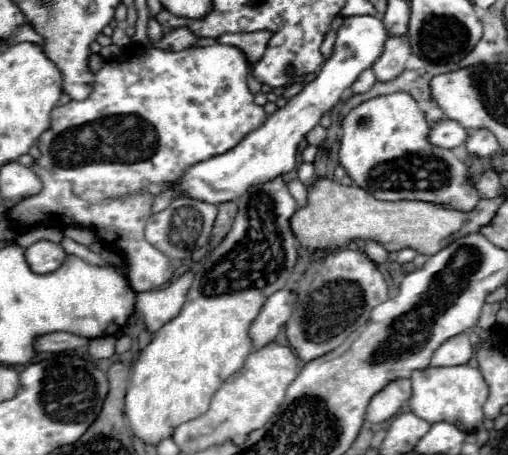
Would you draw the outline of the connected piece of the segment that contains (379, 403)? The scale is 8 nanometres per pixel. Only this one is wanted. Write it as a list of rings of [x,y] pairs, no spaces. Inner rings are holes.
[[[407,378],[393,380],[371,398],[365,418],[373,424],[381,424],[391,416],[395,416],[399,408],[409,400],[409,396],[411,396],[411,380]]]

